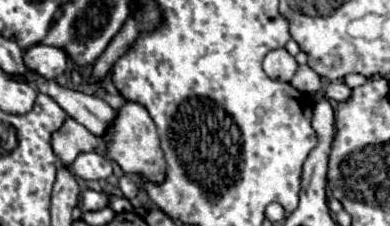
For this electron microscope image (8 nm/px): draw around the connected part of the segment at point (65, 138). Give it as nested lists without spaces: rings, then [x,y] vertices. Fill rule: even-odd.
[[[65,119],[61,129],[53,133],[51,145],[53,145],[55,155],[61,159],[61,165],[69,167],[79,153],[93,151],[99,145],[99,139],[77,121]]]

